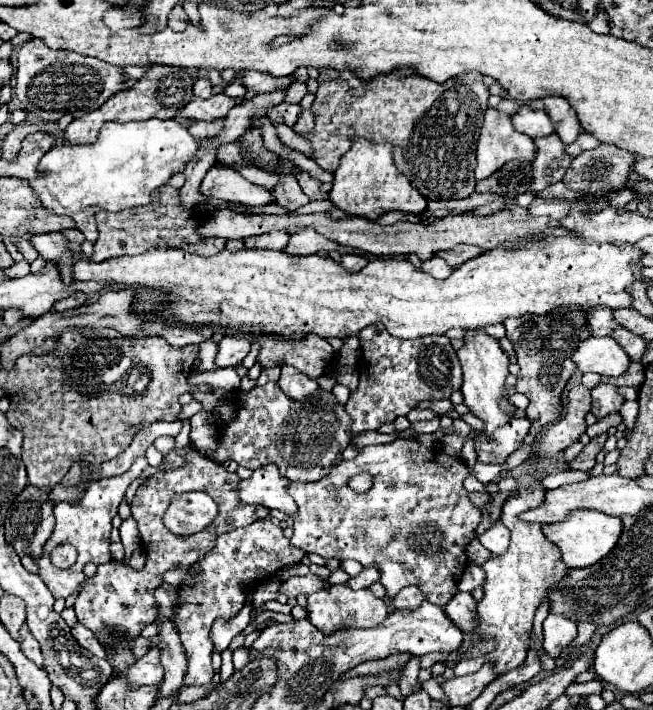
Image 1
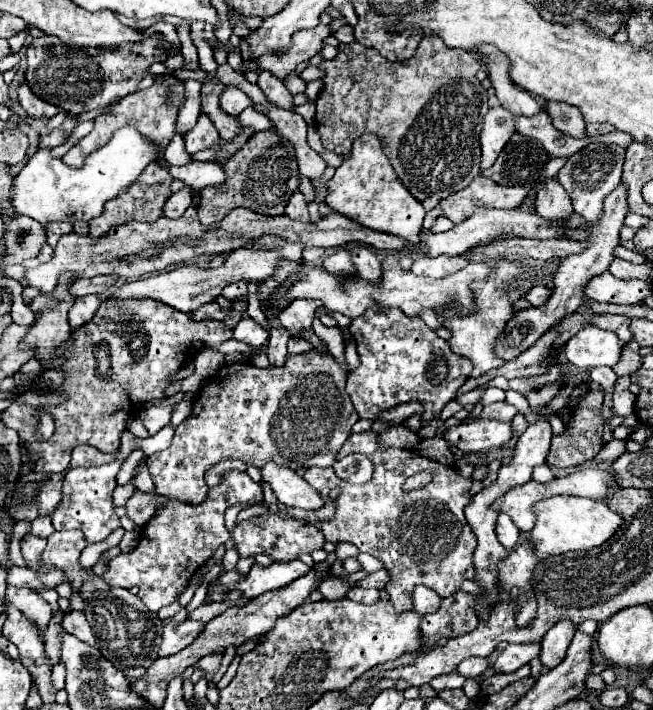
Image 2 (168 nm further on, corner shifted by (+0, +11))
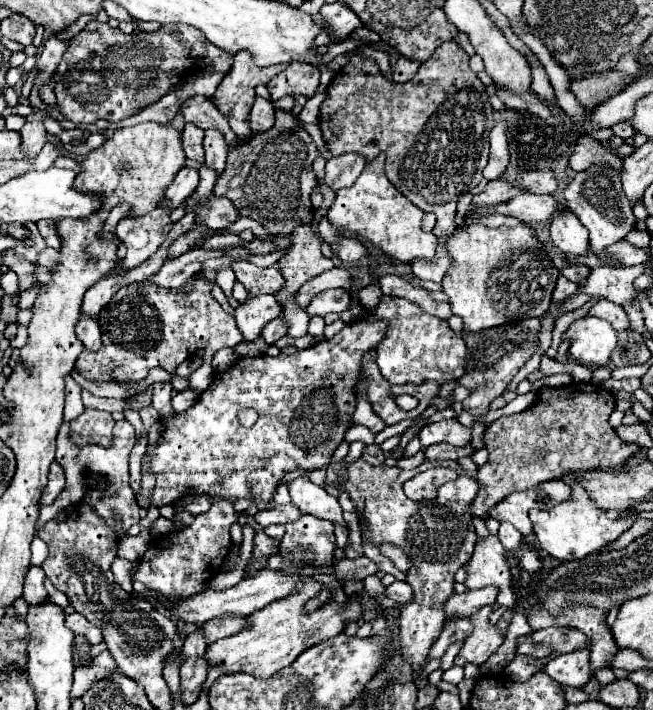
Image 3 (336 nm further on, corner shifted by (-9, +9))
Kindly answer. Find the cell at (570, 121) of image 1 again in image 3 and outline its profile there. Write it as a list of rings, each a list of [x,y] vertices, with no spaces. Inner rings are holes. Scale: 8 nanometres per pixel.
[[[580,134],[578,144],[570,156],[570,168],[580,172],[586,170],[588,166],[592,166],[594,162],[604,162],[608,166],[614,168],[622,168],[622,158],[616,156],[614,152],[610,152],[602,142],[598,142],[596,138],[588,136],[588,134]]]

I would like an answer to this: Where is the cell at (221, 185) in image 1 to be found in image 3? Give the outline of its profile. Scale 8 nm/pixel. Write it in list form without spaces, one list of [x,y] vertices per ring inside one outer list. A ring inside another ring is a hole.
[[[182,168],[174,182],[166,188],[166,198],[168,198],[168,208],[174,210],[176,206],[180,206],[198,186],[200,182],[200,176],[198,176],[198,170],[196,168]]]

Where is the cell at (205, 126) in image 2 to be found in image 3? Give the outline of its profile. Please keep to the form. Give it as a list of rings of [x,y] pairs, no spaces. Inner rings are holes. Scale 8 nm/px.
[[[206,130],[204,150],[206,150],[206,166],[222,172],[226,164],[226,156],[228,156],[228,146],[222,134],[218,134],[218,130]]]

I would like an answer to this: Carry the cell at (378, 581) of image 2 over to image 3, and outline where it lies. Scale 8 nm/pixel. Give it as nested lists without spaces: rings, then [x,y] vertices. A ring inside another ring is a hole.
[[[394,580],[390,586],[386,586],[386,596],[388,596],[390,600],[394,600],[396,604],[410,602],[410,584],[408,584],[408,582]]]

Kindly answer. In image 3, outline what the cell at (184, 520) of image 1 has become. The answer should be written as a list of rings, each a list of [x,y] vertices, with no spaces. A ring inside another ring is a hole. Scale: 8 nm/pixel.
[[[352,322],[334,338],[318,342],[306,350],[298,350],[292,356],[280,354],[276,358],[238,358],[228,370],[214,376],[212,386],[198,396],[198,402],[184,414],[176,416],[172,428],[164,428],[156,448],[152,450],[152,472],[156,474],[156,488],[152,492],[152,504],[174,504],[184,496],[206,494],[212,498],[224,496],[228,500],[250,496],[260,510],[270,508],[268,500],[274,494],[274,484],[292,470],[316,470],[330,464],[330,458],[340,442],[344,442],[346,430],[352,426],[352,414],[356,410],[354,384],[358,382],[362,356],[382,340],[382,322]],[[242,408],[254,408],[258,420],[252,428],[244,428],[238,420]]]

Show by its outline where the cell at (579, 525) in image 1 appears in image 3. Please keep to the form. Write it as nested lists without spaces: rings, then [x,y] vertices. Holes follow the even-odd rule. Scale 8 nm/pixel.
[[[574,494],[572,498],[556,504],[554,508],[548,510],[530,510],[530,520],[534,526],[534,534],[538,536],[538,542],[542,550],[546,550],[550,556],[558,560],[578,560],[590,552],[598,552],[604,546],[612,544],[626,532],[636,516],[620,518],[620,520],[610,520],[604,510],[600,510],[594,500],[588,498],[588,494]]]

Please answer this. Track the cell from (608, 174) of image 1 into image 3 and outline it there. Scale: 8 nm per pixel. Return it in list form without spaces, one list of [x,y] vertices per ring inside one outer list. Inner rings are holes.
[[[592,164],[588,170],[576,172],[568,188],[564,190],[564,198],[568,208],[580,218],[580,222],[590,230],[590,248],[598,254],[606,246],[620,242],[634,228],[634,214],[630,202],[622,194],[620,172],[616,168],[604,164]]]

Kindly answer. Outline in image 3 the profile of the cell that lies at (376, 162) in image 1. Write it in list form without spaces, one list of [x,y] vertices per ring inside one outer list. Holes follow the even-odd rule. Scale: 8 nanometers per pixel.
[[[378,154],[366,164],[360,178],[336,192],[336,200],[328,210],[328,220],[336,228],[348,228],[374,246],[382,248],[386,256],[396,262],[414,262],[416,258],[432,258],[436,252],[436,236],[422,228],[424,212],[418,210],[404,194],[400,194],[384,174],[386,154]]]

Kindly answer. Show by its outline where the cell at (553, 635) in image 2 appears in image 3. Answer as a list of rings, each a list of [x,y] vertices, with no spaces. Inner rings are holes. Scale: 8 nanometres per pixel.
[[[578,648],[570,654],[558,654],[552,658],[544,672],[554,678],[558,684],[580,688],[590,680],[590,666],[588,666],[590,652],[586,648]]]

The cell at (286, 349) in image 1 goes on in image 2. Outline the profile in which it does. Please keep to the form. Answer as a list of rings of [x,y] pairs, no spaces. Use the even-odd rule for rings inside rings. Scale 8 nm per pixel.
[[[293,300],[291,306],[281,310],[279,322],[291,332],[293,338],[297,338],[303,330],[311,328],[315,310],[317,310],[315,300]]]

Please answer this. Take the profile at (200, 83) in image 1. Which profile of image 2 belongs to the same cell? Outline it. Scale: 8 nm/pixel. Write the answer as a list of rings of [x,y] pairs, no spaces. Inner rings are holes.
[[[187,80],[185,82],[185,100],[183,100],[181,112],[177,116],[177,132],[181,136],[195,126],[195,122],[201,114],[199,90],[201,90],[201,82],[197,82],[197,80]]]

